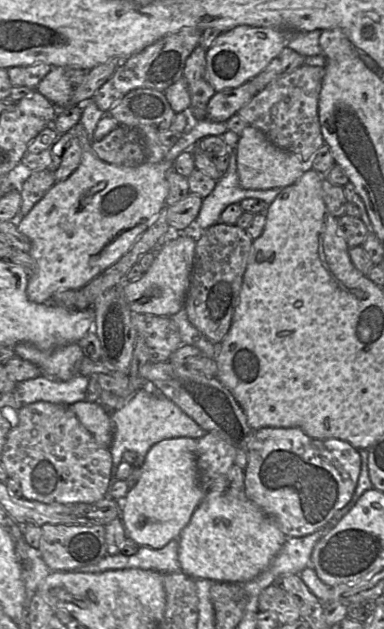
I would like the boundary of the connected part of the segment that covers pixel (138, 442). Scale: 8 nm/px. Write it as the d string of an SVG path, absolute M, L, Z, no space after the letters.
M146 382L146 387L138 390L121 409L111 412L110 419L113 425L113 440L110 446L112 470L107 497L111 497L111 488L117 481L117 467L123 461L122 455L125 451L135 451L137 459L132 465L142 467L148 451L156 443L177 437L199 439L207 433L173 401L163 396L150 382Z

